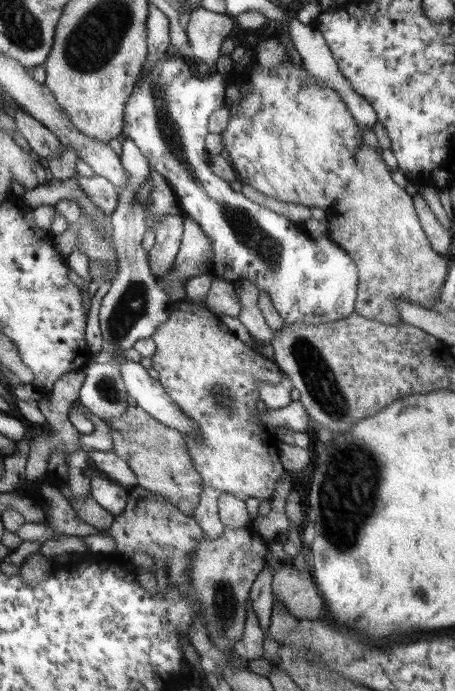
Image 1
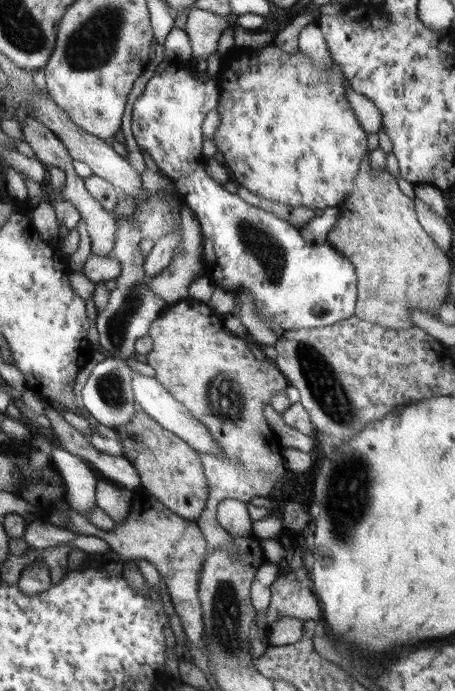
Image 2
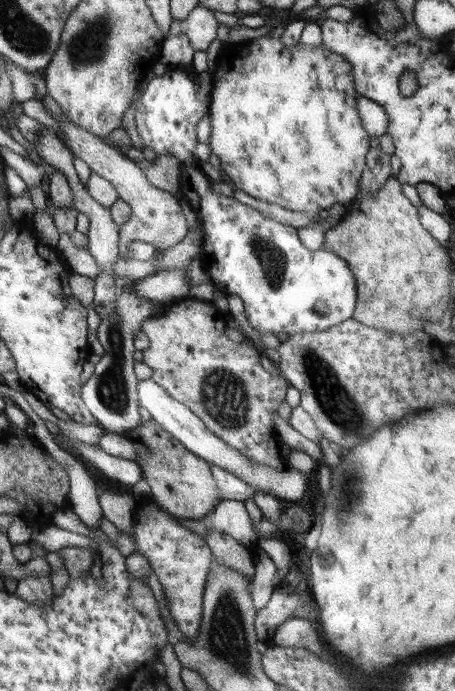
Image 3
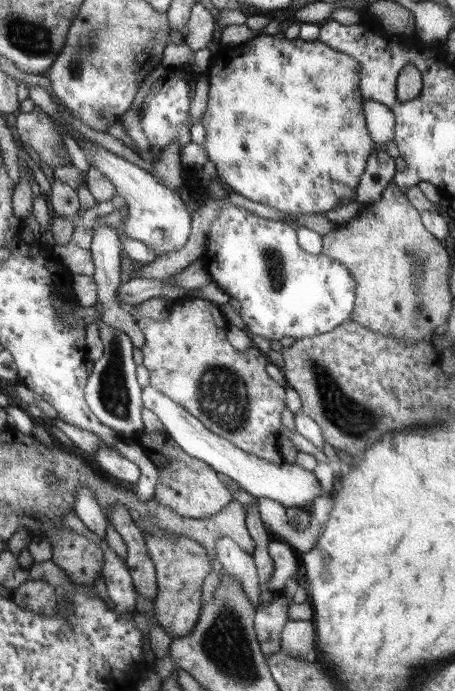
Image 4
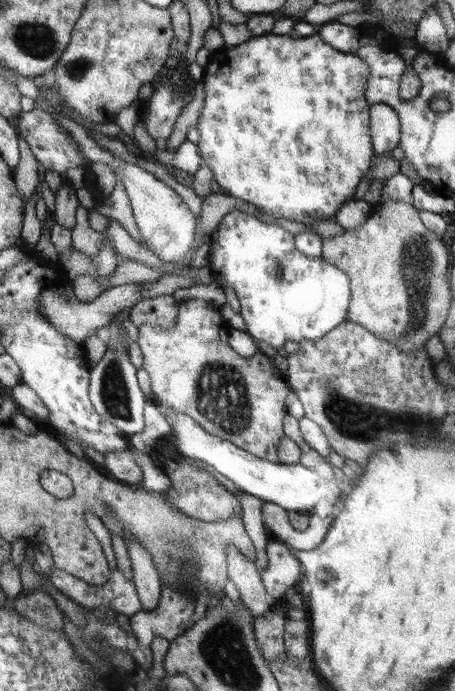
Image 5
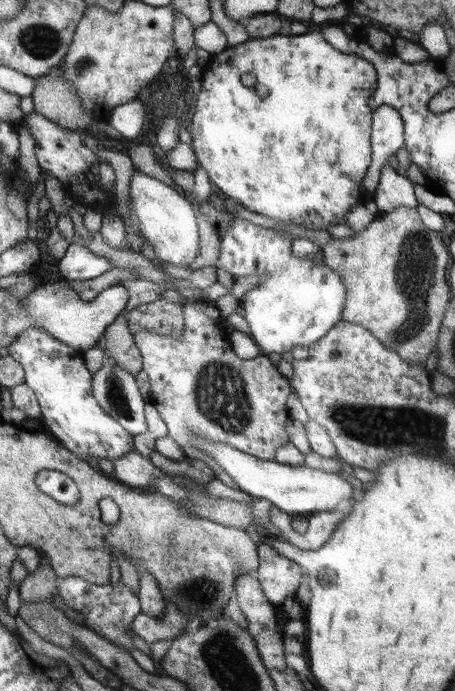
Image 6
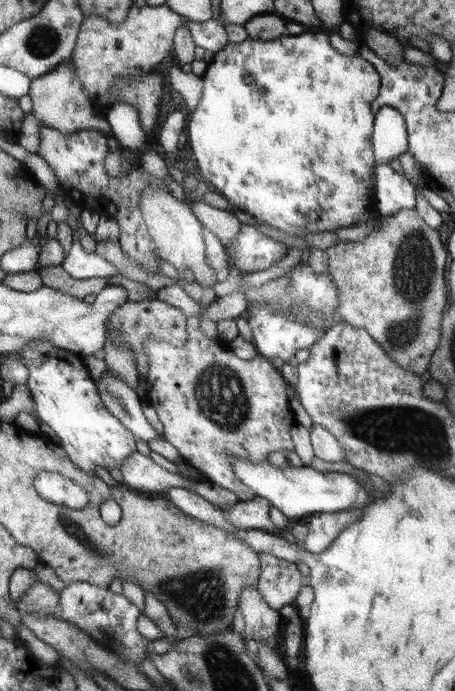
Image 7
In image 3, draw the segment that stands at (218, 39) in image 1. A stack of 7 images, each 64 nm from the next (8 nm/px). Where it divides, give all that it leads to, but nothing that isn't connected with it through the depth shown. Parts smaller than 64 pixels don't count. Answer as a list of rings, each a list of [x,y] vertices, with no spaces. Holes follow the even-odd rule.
[[[195,6],[195,10],[191,10],[191,14],[181,24],[183,24],[181,30],[189,38],[193,50],[195,52],[207,52],[207,48],[211,46],[211,42],[217,36],[215,34],[217,28],[219,28],[211,10],[207,10],[203,6]]]

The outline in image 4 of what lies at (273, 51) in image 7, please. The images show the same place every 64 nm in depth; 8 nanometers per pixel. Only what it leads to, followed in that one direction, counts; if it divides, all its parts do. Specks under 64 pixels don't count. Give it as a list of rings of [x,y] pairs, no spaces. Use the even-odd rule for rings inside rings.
[[[283,34],[273,36],[257,36],[249,42],[243,42],[239,46],[219,46],[217,54],[211,56],[211,66],[207,70],[209,80],[209,98],[207,108],[203,112],[201,124],[205,126],[205,142],[203,148],[209,156],[209,160],[215,164],[217,180],[227,186],[233,194],[241,194],[249,200],[261,202],[265,206],[273,206],[279,212],[287,214],[323,214],[327,210],[335,210],[337,206],[345,206],[351,202],[357,202],[357,184],[359,178],[367,166],[367,158],[373,150],[373,140],[365,128],[365,116],[363,116],[363,98],[357,90],[359,84],[359,66],[353,58],[347,54],[341,54],[323,42],[305,42],[305,40],[285,40]]]

